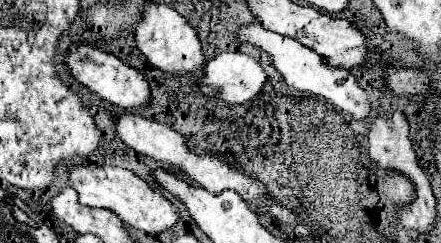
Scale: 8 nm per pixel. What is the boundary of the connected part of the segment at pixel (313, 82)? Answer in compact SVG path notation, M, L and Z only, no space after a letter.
M258 24L240 28L236 38L240 42L246 42L246 44L262 48L270 56L272 66L276 66L276 70L286 78L288 86L292 86L296 90L308 90L312 94L318 94L318 96L330 100L336 108L340 108L342 112L350 114L354 120L366 120L372 114L370 98L368 98L366 90L358 84L358 80L352 74L352 70L348 70L344 66L328 66L328 62L320 54L316 54L314 50L308 50L308 46L296 42L294 38L280 36L276 32L264 30Z

